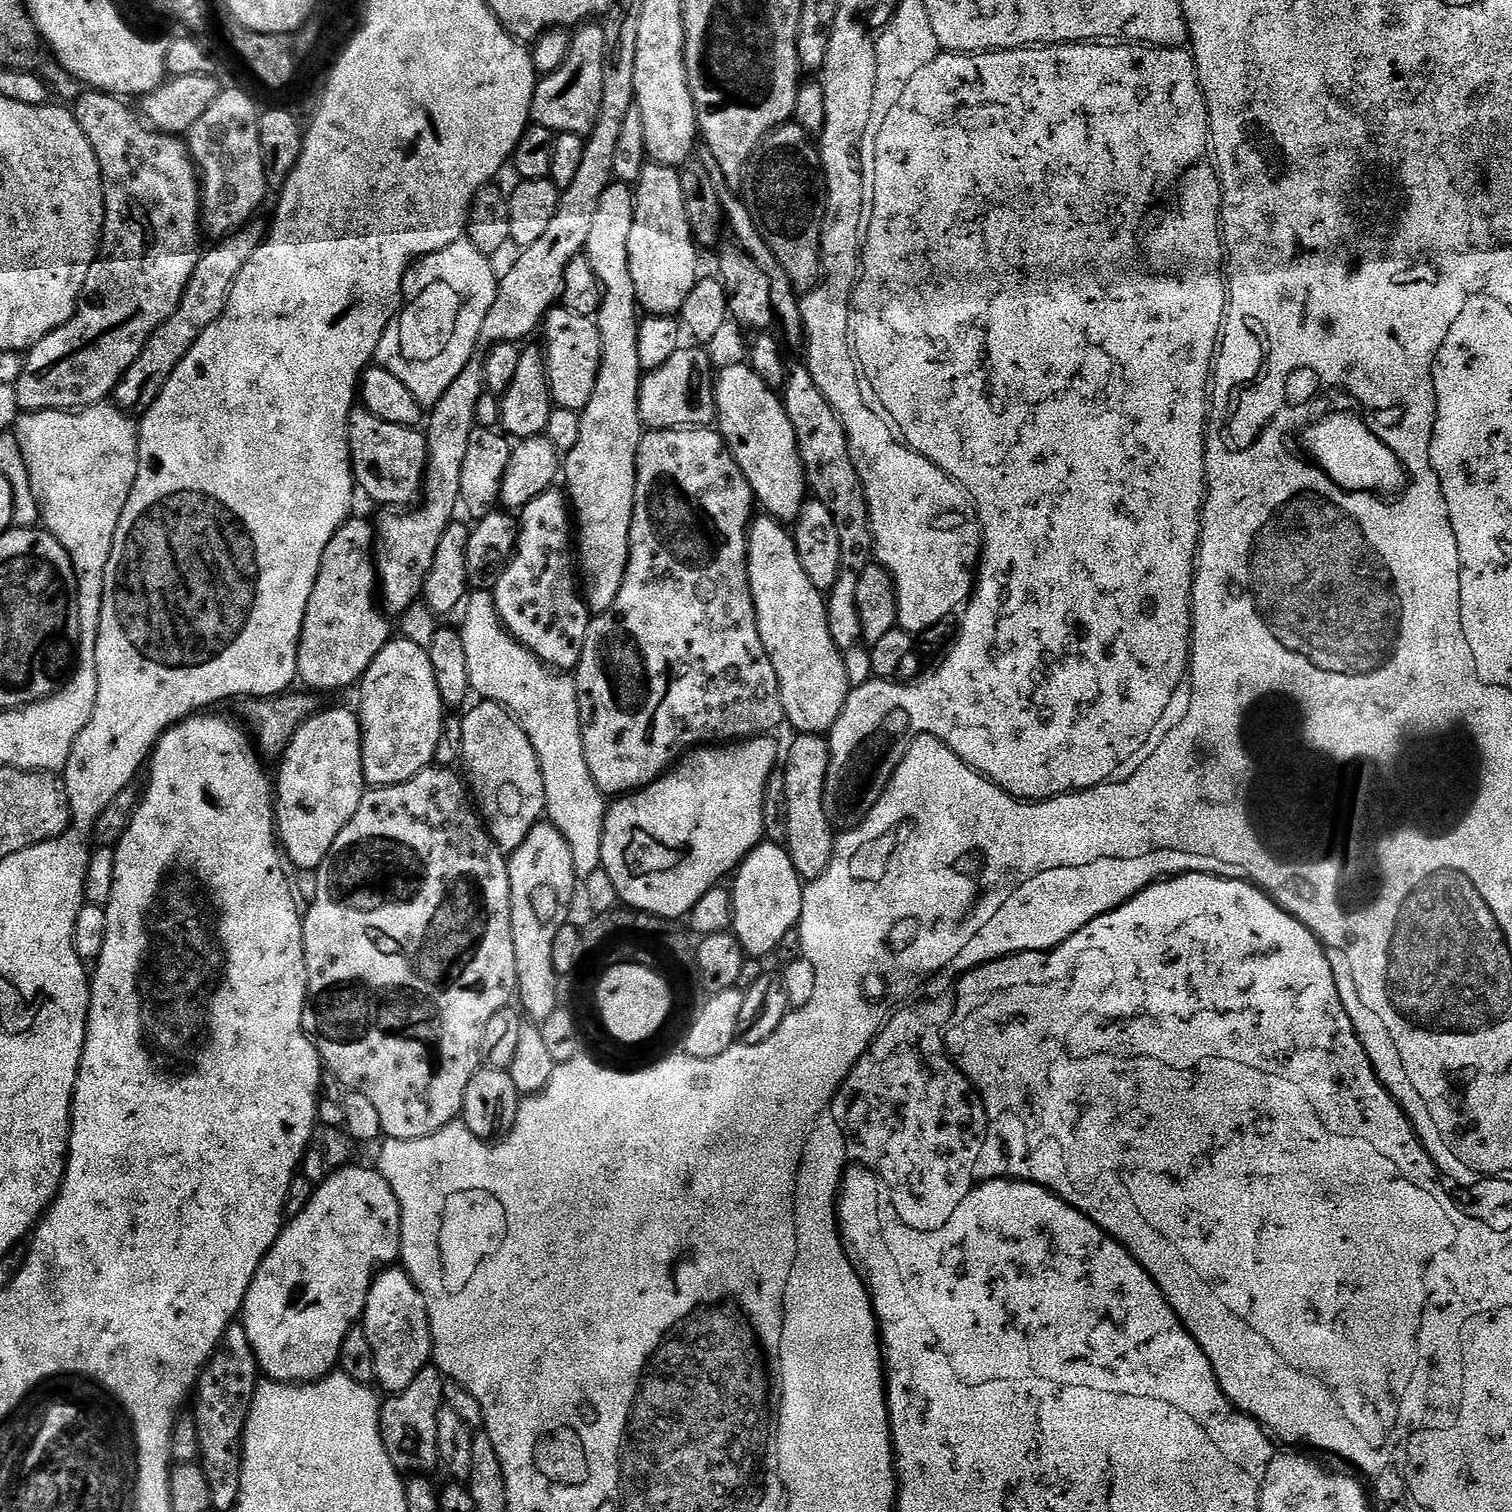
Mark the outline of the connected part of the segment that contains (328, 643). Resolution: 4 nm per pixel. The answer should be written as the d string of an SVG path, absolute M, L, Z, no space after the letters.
M349 518L334 538L330 538L330 546L326 546L322 554L298 646L296 674L299 683L305 684L301 684L305 689L320 693L348 688L352 683L353 687L364 679L364 671L370 662L374 662L374 658L378 658L380 651L388 645L390 620L378 607L374 595L378 584L374 563L375 544L373 525Z

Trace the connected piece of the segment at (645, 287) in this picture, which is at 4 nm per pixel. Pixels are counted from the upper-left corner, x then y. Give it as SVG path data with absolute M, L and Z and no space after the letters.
M645 164L634 195L636 209L634 226L630 226L628 269L630 282L634 282L636 303L645 313L675 317L702 272L696 238L686 218L686 202L682 202L679 171L667 164Z

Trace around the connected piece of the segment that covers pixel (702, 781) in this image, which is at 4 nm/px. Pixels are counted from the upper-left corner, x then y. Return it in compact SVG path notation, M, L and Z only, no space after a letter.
M771 735L754 736L745 738L739 742L724 742L719 746L700 746L689 751L671 770L658 777L653 784L647 784L639 792L625 794L615 801L616 804L607 809L604 813L604 833L602 834L602 858L601 865L610 874L610 879L614 882L614 890L618 890L620 900L627 907L638 912L649 912L652 916L661 916L666 922L672 922L679 918L687 917L688 911L706 894L706 890L717 887L721 883L723 876L731 877L740 863L747 858L750 852L755 850L757 844L765 839L764 823L762 822L762 798L764 797L764 787L770 778L770 774L777 771L778 761L782 756L782 748L772 741Z

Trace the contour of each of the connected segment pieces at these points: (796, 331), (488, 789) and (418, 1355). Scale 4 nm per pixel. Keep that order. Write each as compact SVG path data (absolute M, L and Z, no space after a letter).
M710 155L703 157L702 163L705 170L710 174L710 178L714 182L714 186L720 189L720 207L724 209L724 218L727 227L732 228L735 243L746 254L750 254L750 258L754 258L754 262L758 265L758 270L762 270L768 276L770 282L770 302L772 303L772 311L775 319L778 321L778 328L784 331L783 339L789 340L792 344L799 345L804 338L804 323L800 318L800 306L798 303L798 293L792 287L790 278L785 274L784 268L778 262L778 258L774 258L774 250L770 250L770 246L766 246L766 242L762 238L762 234L758 234L758 226L754 226L754 218L750 218L750 210L744 204L743 199L733 189L725 186L722 178L722 170L718 170L718 162L714 162L714 158Z
M474 704L462 716L462 768L468 771L466 780L488 835L501 852L511 854L526 842L526 834L545 815L543 774L534 746L516 717L501 704Z
M388 1266L377 1271L364 1307L362 1327L370 1338L370 1350L374 1350L376 1384L385 1388L385 1393L395 1394L406 1390L423 1368L432 1360L432 1331L426 1302L400 1266Z

